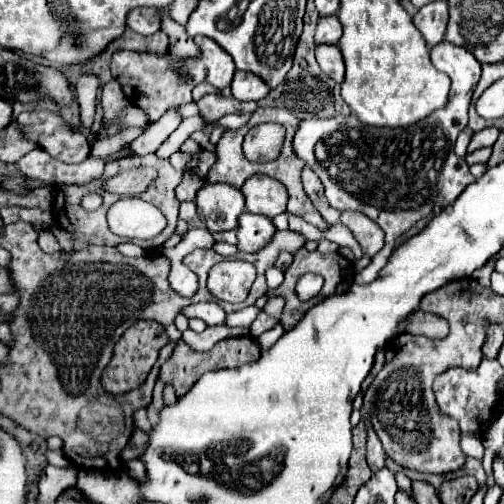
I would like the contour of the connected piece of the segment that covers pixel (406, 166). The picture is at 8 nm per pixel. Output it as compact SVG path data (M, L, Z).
M447 40L439 42L437 46L431 48L431 62L437 70L449 74L451 78L451 90L449 90L449 100L447 106L435 110L421 122L415 122L405 128L375 128L359 122L355 114L351 116L335 116L335 118L325 118L325 120L303 120L299 124L299 130L293 140L295 154L307 162L307 166L321 178L325 186L327 200L333 208L337 210L359 210L367 214L373 222L381 226L385 232L385 248L371 260L367 268L363 268L357 276L359 284L373 282L379 274L379 270L385 266L387 256L393 252L395 240L407 232L417 220L429 216L439 204L441 208L449 206L459 198L459 194L465 190L467 184L475 182L475 176L469 172L469 166L465 158L455 156L455 140L457 134L467 126L467 110L471 102L471 94L479 82L481 76L481 64L475 60L475 56L467 50L461 50L461 46L455 46Z

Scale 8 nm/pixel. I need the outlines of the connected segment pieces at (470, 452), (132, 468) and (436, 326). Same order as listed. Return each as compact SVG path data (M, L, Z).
M461 434L461 450L465 452L465 456L473 456L473 458L483 458L483 446L481 446L481 440L477 438L469 438L467 434Z
M134 459L125 463L127 473L140 480L145 480L145 466L139 459Z
M417 310L411 314L403 332L413 336L427 336L427 338L445 338L449 331L449 324L443 318Z

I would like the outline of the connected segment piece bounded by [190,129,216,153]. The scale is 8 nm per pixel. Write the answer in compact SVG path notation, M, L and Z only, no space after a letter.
M202 129L199 131L195 131L193 134L191 134L190 139L193 139L199 144L201 144L201 147L203 149L215 153L216 145L210 143L209 136L210 132L205 129Z

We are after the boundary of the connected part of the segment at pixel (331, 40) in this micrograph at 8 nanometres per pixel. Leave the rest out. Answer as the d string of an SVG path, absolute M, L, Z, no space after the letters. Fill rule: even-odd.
M323 16L319 18L317 30L315 30L315 42L317 44L337 44L341 38L341 22L337 16Z

